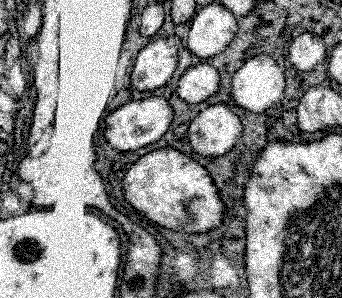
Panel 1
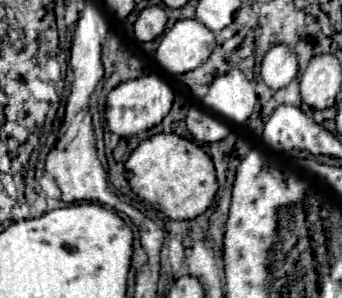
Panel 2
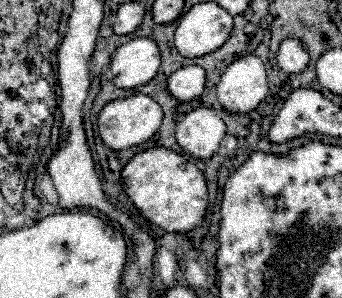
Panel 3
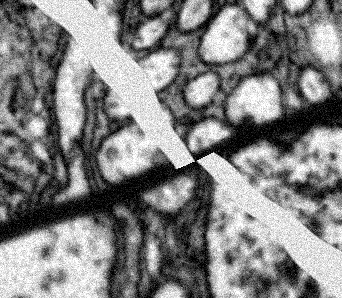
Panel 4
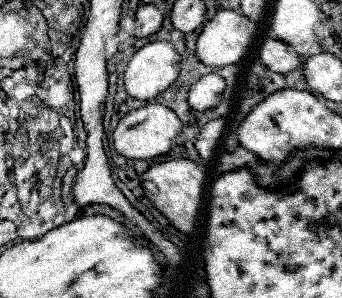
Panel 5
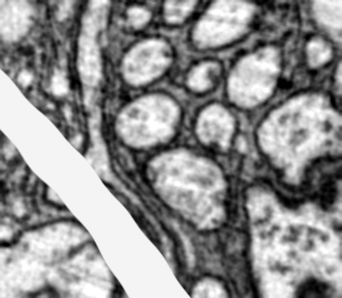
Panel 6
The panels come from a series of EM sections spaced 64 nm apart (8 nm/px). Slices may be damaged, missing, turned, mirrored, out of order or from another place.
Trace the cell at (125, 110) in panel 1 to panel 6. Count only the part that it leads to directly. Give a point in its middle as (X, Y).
(147, 122)

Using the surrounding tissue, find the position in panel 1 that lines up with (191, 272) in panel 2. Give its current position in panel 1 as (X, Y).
(217, 287)

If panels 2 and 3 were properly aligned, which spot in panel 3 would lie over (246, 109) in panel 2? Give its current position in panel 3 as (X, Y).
(262, 91)

